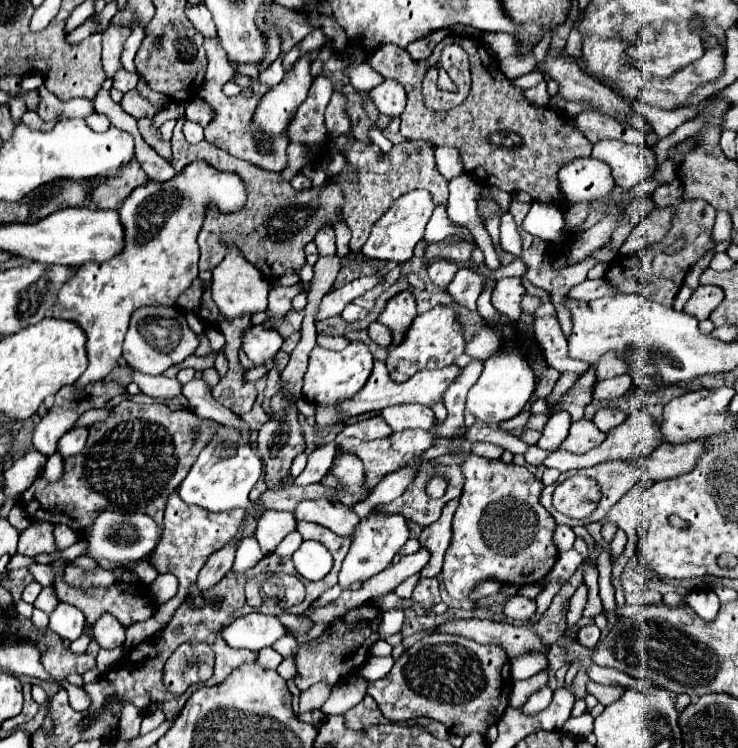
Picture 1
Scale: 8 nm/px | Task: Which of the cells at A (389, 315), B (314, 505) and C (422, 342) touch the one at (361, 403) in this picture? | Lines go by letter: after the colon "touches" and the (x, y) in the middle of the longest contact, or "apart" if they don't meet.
A: apart
B: apart
C: touches (413, 374)

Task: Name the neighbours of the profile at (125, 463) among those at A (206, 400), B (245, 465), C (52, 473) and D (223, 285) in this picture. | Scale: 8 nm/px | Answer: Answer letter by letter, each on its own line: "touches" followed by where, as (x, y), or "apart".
A: touches (202, 417)
B: touches (197, 456)
C: touches (59, 478)
D: apart

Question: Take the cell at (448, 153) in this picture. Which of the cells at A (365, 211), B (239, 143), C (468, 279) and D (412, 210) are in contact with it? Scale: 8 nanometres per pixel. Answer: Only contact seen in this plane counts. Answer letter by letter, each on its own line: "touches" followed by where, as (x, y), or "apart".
A: touches (437, 166)
B: apart
C: apart
D: apart

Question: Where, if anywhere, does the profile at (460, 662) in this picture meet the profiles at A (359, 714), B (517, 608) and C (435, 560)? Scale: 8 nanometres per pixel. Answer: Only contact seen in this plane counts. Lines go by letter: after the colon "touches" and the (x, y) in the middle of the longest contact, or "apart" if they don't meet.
A: touches (379, 707)
B: apart
C: apart

